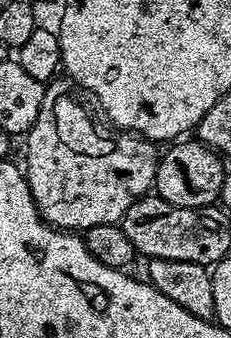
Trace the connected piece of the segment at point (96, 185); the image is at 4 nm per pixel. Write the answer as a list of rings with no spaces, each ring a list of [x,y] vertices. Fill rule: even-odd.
[[[56,77],[46,84],[37,121],[25,136],[25,174],[27,190],[33,197],[36,212],[41,218],[56,229],[86,233],[93,226],[118,224],[129,205],[133,205],[152,190],[160,152],[155,151],[156,144],[152,140],[134,133],[119,133],[116,134],[116,139],[106,135],[95,124],[94,117],[87,112],[87,107],[79,100],[78,94],[80,92],[75,84],[66,77]]]

